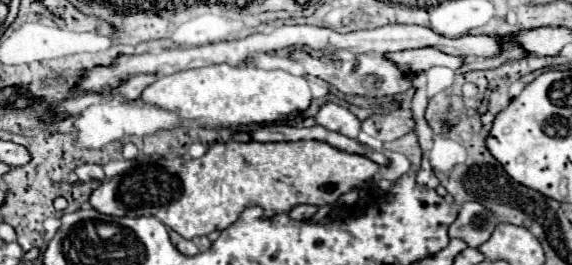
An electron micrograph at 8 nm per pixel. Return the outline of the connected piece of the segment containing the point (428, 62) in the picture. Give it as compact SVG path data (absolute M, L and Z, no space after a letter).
M417 48L417 50L401 50L401 52L387 52L383 54L387 60L395 62L399 70L411 74L419 70L429 70L431 66L447 66L451 70L457 70L461 66L461 58L443 54L435 48Z

